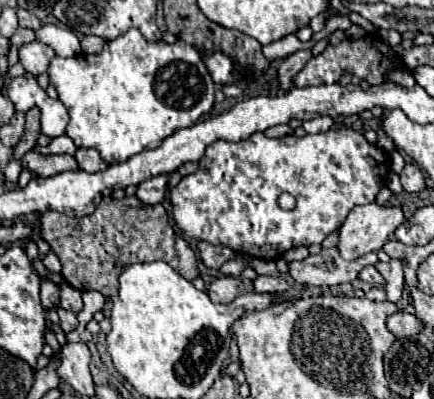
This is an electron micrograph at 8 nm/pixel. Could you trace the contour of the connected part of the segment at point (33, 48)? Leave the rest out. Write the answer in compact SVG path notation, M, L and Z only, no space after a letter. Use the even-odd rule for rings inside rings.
M29 42L29 44L23 44L19 46L19 62L23 64L23 68L33 74L33 76L39 76L43 72L47 72L47 66L49 66L49 60L55 56L53 48L49 48L47 44L41 44L41 42Z

